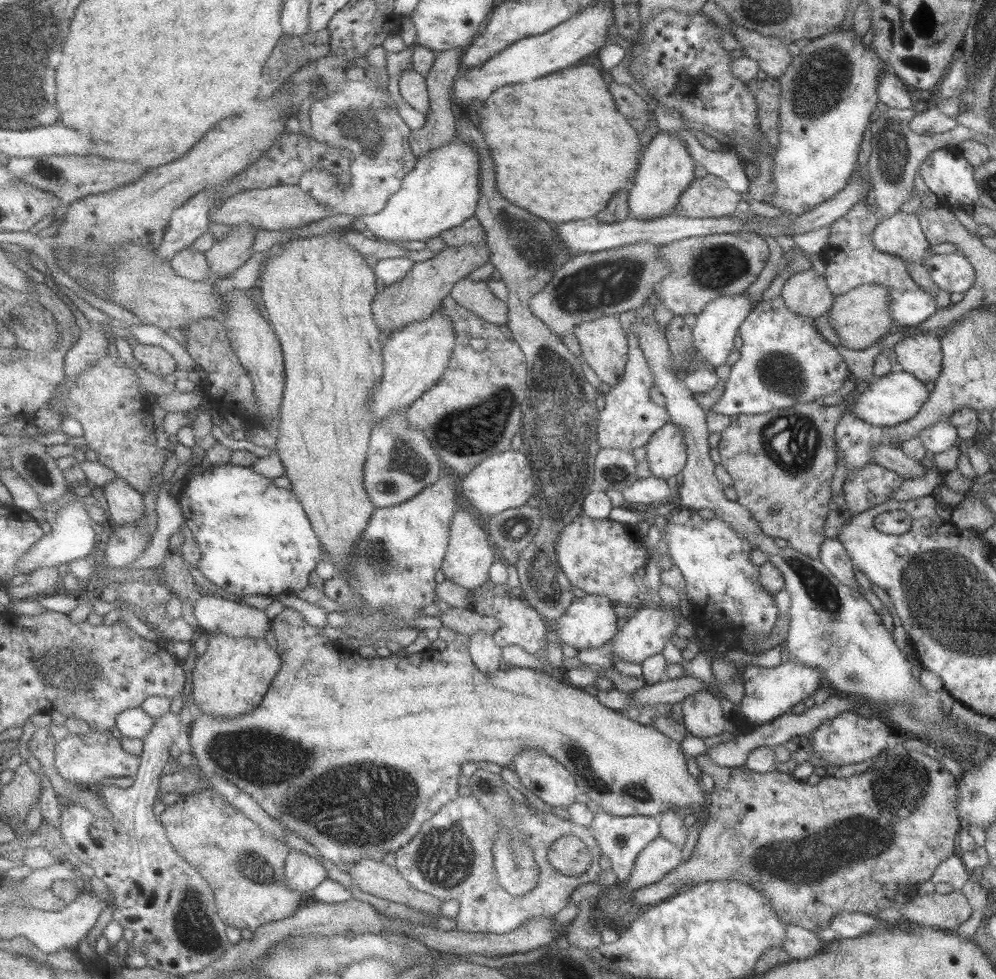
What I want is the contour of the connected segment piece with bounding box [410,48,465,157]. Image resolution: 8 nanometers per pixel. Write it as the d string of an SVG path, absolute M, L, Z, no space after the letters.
M462 48L441 51L438 53L433 68L428 72L426 81L430 95L430 111L425 116L425 124L412 132L410 136L412 149L418 157L449 144L457 136L459 122L455 118L455 110L453 110L453 85L455 85L456 78L460 74L461 60L464 54L465 50Z

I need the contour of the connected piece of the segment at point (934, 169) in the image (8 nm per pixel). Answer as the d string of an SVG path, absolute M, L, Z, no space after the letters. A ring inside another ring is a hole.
M938 148L930 152L926 159L918 166L918 173L927 188L933 192L938 205L953 210L953 206L962 209L968 204L978 204L978 190L974 181L974 167L963 157L954 156L945 148Z

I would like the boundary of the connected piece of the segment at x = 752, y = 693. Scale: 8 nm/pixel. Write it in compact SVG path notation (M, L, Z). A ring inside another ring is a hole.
M787 659L775 667L747 665L742 672L744 683L743 698L739 705L739 720L751 726L769 722L778 716L787 714L792 706L799 704L821 687L823 682L821 671L804 667L794 660Z

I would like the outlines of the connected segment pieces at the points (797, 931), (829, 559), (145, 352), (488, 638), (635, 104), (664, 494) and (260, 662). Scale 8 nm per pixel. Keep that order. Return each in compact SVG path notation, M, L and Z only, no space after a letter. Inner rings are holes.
M785 924L784 937L780 947L791 959L807 958L817 954L827 942L819 939L816 933L793 924Z
M836 538L825 539L820 544L818 559L837 581L857 588L853 575L853 563L848 559L846 550Z
M138 342L133 350L134 358L144 369L155 376L172 375L173 372L179 369L176 359L162 347L154 347Z
M482 630L469 638L469 652L477 668L487 676L495 676L501 670L501 662L504 660L503 648L496 643L493 634Z
M611 81L609 90L611 90L620 113L633 124L637 132L643 132L650 121L650 114L645 101L625 84L617 84L617 82Z
M649 475L646 478L638 479L637 481L633 482L631 486L628 486L628 488L618 492L618 497L623 505L633 502L633 504L645 504L649 507L653 507L655 505L675 502L675 500L677 500L677 494L678 489L669 488L669 484L665 483L665 480Z
M227 633L211 634L209 648L203 656L197 657L193 668L193 695L200 712L216 717L233 718L255 710L263 697L268 693L273 679L280 673L283 666L279 650L272 639L255 638L252 636L234 637Z

